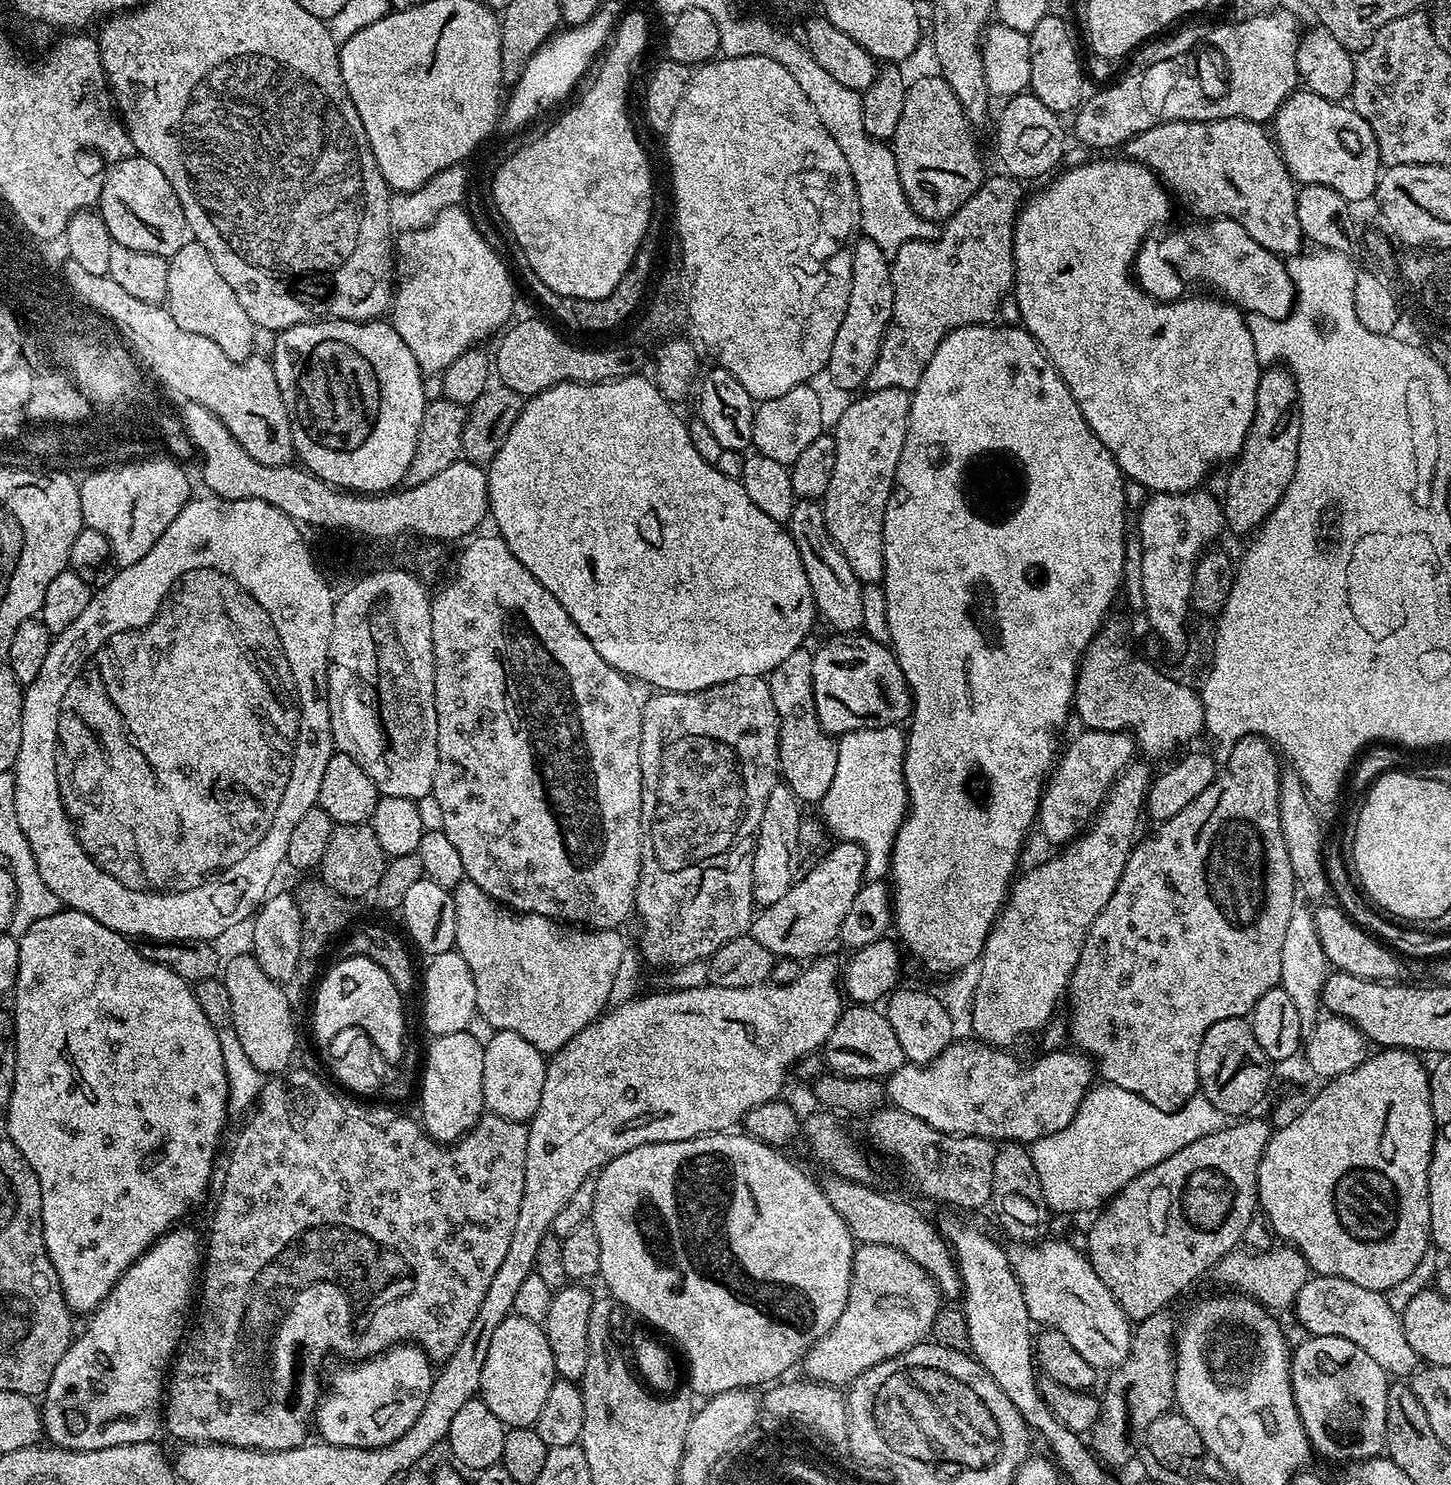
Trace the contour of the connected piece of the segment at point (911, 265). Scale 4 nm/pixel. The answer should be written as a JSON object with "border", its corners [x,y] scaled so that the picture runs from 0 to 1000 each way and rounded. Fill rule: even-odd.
{"border":[[[694,117],[688,118],[682,118],[675,127],[650,152],[647,158],[642,162],[624,163],[614,173],[616,206],[605,236],[605,244],[602,244],[602,249],[600,249],[598,263],[621,261],[628,265],[633,257],[635,257],[635,249],[638,249],[641,241],[644,241],[644,236],[646,236],[655,224],[672,218],[684,218],[688,213],[692,200],[699,194],[697,154],[704,137],[704,122]]]}

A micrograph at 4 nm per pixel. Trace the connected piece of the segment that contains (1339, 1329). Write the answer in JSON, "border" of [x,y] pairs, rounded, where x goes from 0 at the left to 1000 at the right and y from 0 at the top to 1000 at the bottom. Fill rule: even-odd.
{"border":[[[902,859],[901,862],[895,869],[895,874],[892,879],[897,879],[897,885],[900,884],[901,888],[901,874],[907,875],[907,873],[925,873],[919,874],[918,878],[918,890],[915,888],[914,890],[908,890],[912,896],[912,900],[921,900],[928,901],[928,904],[933,904],[933,906],[941,909],[950,920],[956,924],[959,928],[970,928],[979,921],[980,916],[976,912],[975,906],[969,904],[968,898],[968,890],[964,883],[959,881],[957,873],[952,870],[941,869],[941,866],[936,866],[934,863],[928,863],[928,861],[919,861],[919,859]],[[968,927],[968,927],[968,927]]]}

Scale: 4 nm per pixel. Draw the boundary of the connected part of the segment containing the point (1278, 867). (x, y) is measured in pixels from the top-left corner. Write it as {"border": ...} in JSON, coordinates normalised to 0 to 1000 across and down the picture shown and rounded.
{"border":[[[862,494],[855,495],[848,502],[849,507],[846,512],[842,514],[842,519],[838,525],[817,545],[809,548],[809,551],[802,553],[799,558],[792,566],[786,565],[780,572],[776,580],[776,586],[759,615],[754,618],[750,627],[748,634],[743,651],[739,657],[737,671],[739,668],[739,686],[737,685],[737,700],[744,708],[749,710],[754,714],[759,728],[779,734],[784,737],[793,745],[798,745],[802,749],[808,748],[809,745],[815,745],[820,739],[825,737],[827,727],[826,726],[826,707],[828,699],[837,688],[842,686],[851,684],[859,685],[863,678],[873,669],[873,667],[880,665],[884,656],[884,636],[886,634],[886,625],[894,611],[895,597],[892,586],[890,585],[889,574],[881,554],[881,528],[884,516],[879,512],[881,506],[872,496]]]}

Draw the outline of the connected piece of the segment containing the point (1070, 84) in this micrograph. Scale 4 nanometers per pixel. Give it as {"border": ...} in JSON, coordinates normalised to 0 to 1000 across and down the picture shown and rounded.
{"border":[[[724,9],[718,12],[715,18],[708,22],[710,28],[710,62],[728,77],[741,76],[748,67],[747,46],[744,44],[744,35],[739,25],[737,14]]]}

